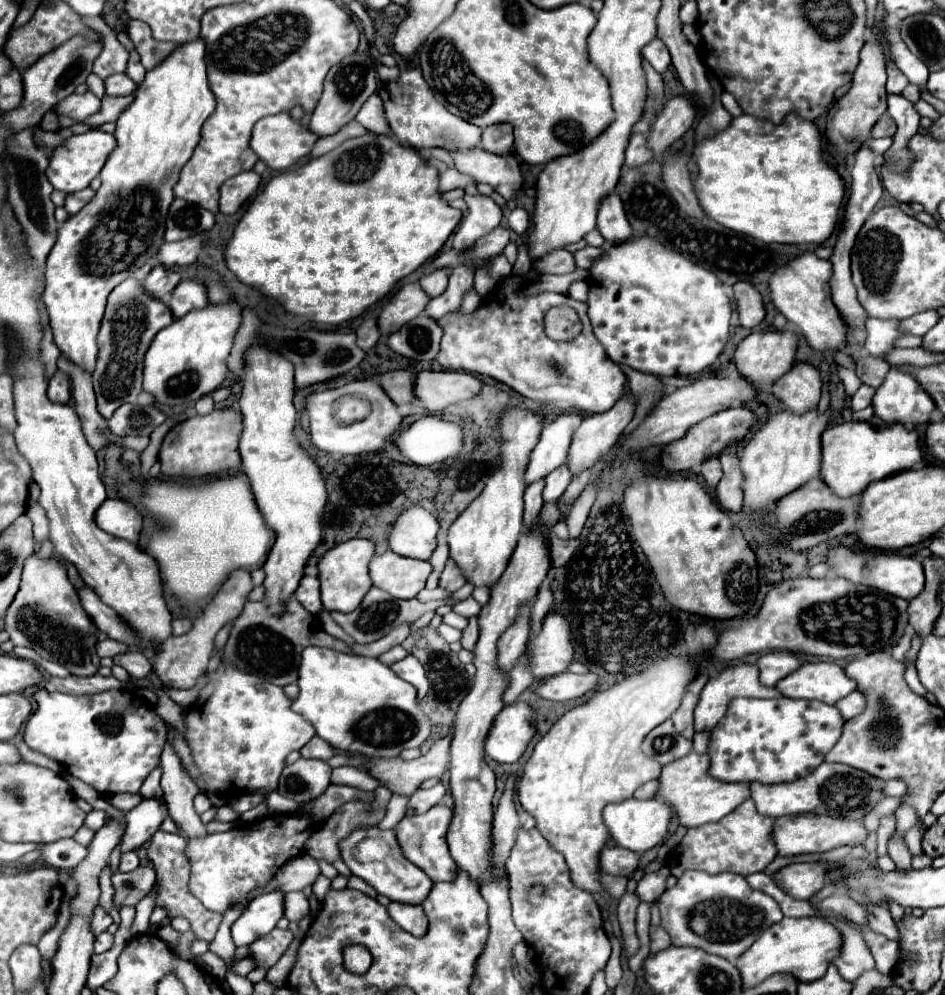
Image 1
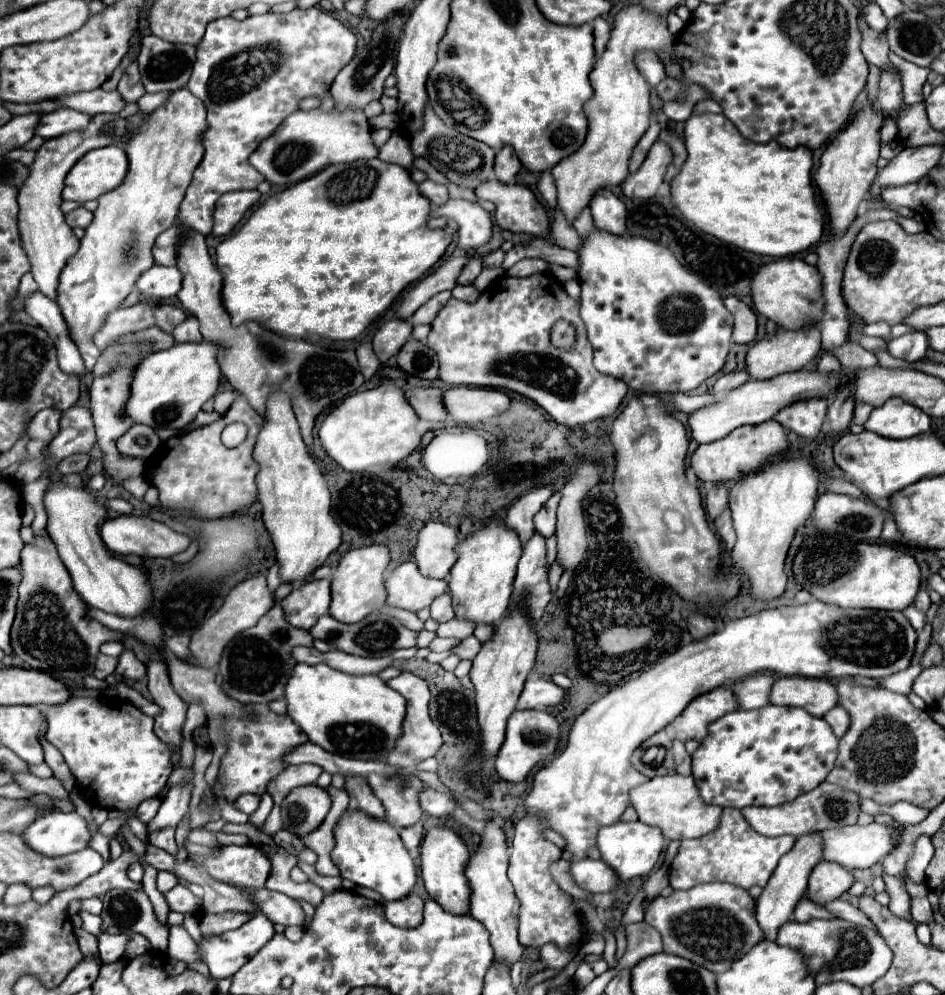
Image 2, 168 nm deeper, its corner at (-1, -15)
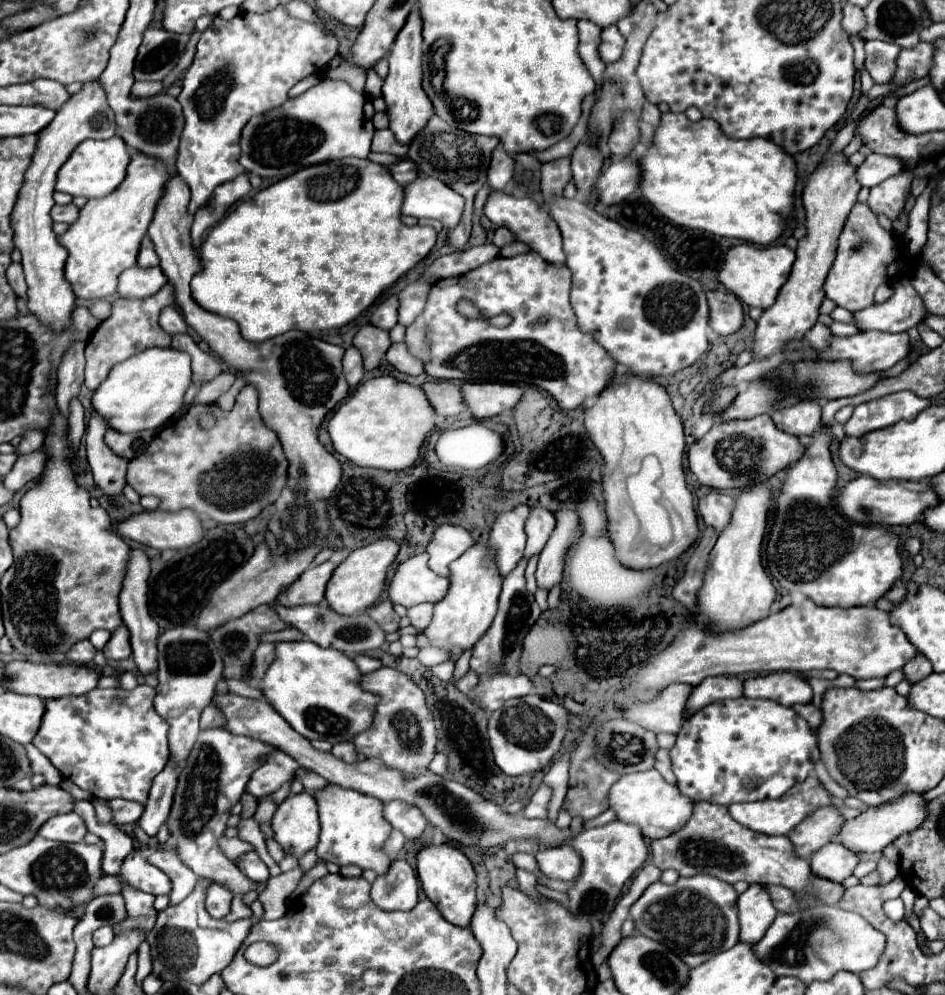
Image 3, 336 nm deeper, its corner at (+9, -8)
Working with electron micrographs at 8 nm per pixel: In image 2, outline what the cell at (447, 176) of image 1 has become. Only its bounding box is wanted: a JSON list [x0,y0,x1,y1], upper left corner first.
[419,180,449,206]

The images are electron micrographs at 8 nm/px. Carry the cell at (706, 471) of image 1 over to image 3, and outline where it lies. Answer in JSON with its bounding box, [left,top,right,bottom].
[699,491,735,535]

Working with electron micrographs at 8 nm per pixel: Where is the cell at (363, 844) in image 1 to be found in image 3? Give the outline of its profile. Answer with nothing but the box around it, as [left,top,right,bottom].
[313,783,391,875]

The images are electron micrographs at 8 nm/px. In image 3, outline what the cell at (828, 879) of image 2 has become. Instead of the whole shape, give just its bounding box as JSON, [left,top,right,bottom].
[811,841,859,883]

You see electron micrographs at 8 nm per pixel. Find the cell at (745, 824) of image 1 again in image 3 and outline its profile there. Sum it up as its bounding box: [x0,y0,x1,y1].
[651,803,811,891]

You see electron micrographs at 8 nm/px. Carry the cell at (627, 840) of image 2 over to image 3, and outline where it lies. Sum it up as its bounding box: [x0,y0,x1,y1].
[565,821,647,923]

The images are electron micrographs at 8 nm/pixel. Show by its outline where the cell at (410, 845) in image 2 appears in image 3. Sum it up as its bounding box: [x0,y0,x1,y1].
[383,831,405,857]

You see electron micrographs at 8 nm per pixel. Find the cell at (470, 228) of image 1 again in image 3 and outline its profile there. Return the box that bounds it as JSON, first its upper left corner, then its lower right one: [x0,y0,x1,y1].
[401,177,463,227]

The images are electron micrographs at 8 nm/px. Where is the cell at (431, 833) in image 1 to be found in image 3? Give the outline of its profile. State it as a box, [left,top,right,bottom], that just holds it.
[417,845,477,927]

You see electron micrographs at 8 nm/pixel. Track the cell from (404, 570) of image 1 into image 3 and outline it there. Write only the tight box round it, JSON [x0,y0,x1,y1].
[389,553,449,607]

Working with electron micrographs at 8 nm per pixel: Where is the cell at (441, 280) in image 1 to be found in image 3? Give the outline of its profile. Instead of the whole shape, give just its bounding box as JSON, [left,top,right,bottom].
[399,281,431,327]

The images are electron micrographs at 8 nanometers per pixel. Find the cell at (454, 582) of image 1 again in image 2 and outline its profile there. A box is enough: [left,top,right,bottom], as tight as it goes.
[431,592,455,622]

